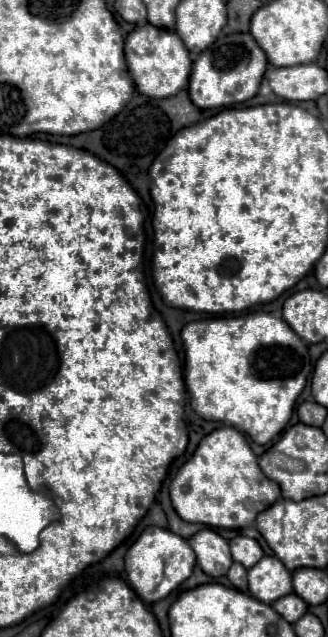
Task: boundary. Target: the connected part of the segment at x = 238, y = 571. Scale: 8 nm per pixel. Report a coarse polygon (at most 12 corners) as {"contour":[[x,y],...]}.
{"contour":[[232,563],[228,571],[230,583],[248,591],[246,569],[240,563]]}

